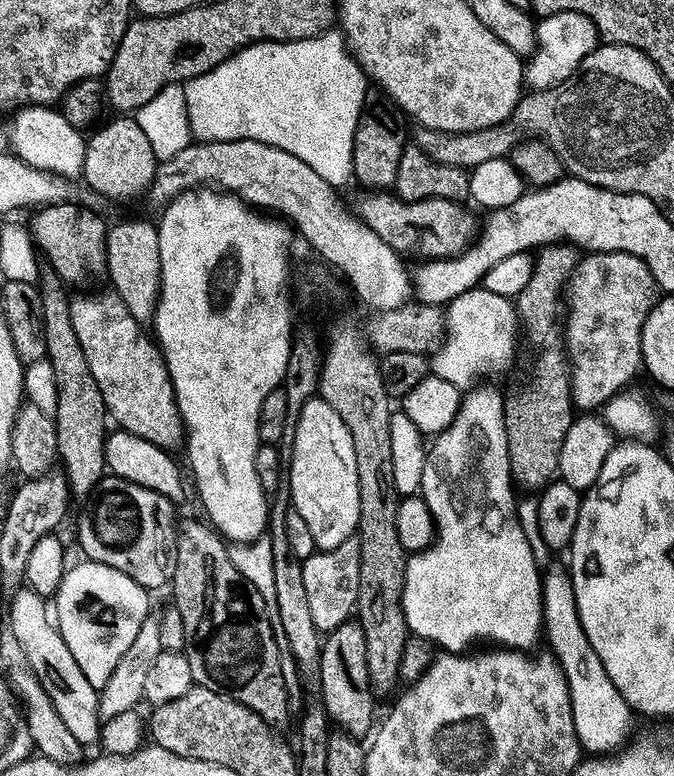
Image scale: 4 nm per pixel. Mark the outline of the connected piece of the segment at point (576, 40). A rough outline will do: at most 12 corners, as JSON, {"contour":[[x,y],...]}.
{"contour":[[577,12],[543,17],[524,83],[566,82],[598,47],[596,24]]}

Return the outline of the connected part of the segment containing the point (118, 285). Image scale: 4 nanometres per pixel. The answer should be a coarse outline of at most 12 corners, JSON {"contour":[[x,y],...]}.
{"contour":[[158,228],[108,230],[106,276],[126,304],[160,298]]}

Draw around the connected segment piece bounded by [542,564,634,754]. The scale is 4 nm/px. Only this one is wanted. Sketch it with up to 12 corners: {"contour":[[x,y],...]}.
{"contour":[[572,573],[542,576],[544,631],[580,747],[612,754],[634,713],[594,654]]}

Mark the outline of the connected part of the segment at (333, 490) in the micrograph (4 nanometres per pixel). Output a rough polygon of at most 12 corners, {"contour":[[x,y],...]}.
{"contour":[[324,400],[297,418],[291,507],[319,551],[357,535],[354,442]]}

